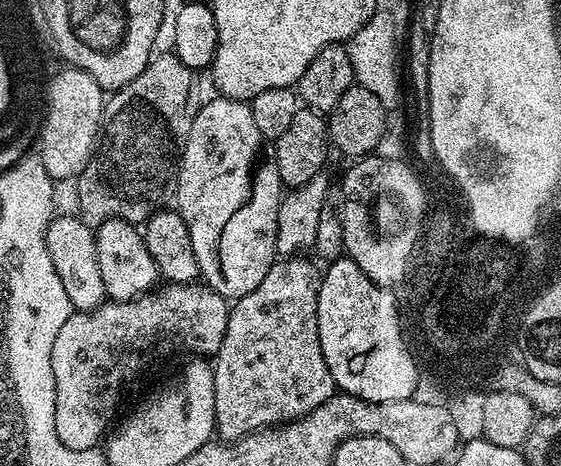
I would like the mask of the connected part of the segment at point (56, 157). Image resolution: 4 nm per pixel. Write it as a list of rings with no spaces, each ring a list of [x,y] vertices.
[[[68,65],[52,79],[46,88],[46,110],[43,112],[44,128],[40,131],[38,158],[44,163],[46,173],[53,181],[71,180],[86,169],[104,122],[106,92],[103,87],[82,69]]]

